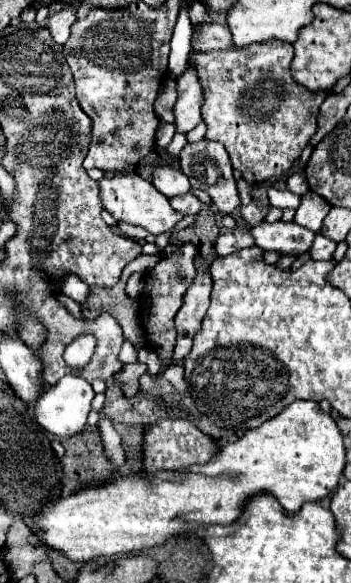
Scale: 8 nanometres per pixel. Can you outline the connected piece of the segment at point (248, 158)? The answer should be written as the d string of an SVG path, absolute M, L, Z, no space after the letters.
M269 41L269 45L251 45L249 49L225 49L225 51L197 51L191 53L201 89L203 105L201 117L207 125L205 139L219 141L231 159L233 169L239 169L243 179L249 183L263 183L275 175L285 173L307 147L309 137L317 129L317 113L325 101L325 93L311 93L301 87L289 71L293 59L293 45L281 45L279 41Z

